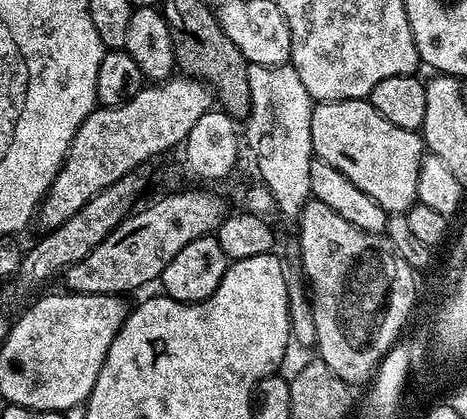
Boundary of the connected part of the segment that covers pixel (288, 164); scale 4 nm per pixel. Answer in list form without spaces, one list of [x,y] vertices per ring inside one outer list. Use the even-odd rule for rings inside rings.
[[[248,64],[251,113],[245,127],[245,144],[255,155],[262,187],[271,193],[274,207],[285,219],[298,221],[304,206],[312,199],[309,190],[309,166],[311,151],[311,110],[313,101],[305,90],[301,78],[290,66],[270,68],[260,64]]]

